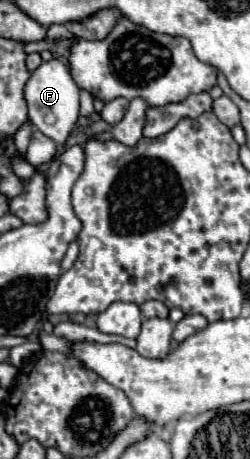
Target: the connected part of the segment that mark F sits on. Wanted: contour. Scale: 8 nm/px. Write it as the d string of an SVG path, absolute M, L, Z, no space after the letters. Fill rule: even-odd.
M58 59L42 63L28 79L24 95L28 101L28 117L32 125L38 127L50 139L54 139L58 145L64 145L68 133L72 131L78 119L78 109L80 109L80 89L72 81L68 67Z

